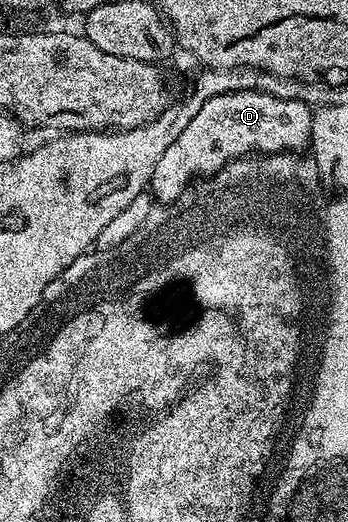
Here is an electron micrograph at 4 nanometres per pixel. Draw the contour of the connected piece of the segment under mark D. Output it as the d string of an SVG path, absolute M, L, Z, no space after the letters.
M235 89L227 94L219 94L211 97L196 113L191 124L180 133L175 140L172 149L179 152L185 150L185 158L176 154L172 149L163 152L155 164L155 172L151 183L151 194L158 203L168 204L177 201L194 180L204 179L209 176L209 154L236 154L237 150L245 150L245 146L265 146L265 155L279 152L281 146L293 147L297 142L297 148L306 138L281 138L281 134L301 134L301 130L293 130L293 126L305 126L305 134L312 132L313 114L305 114L306 103L297 98L280 98L270 92L257 89Z

